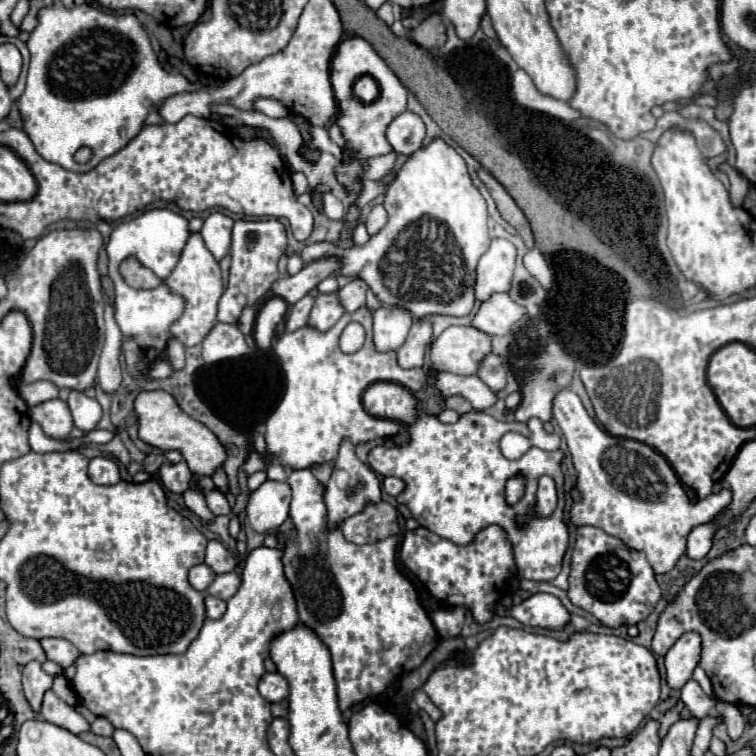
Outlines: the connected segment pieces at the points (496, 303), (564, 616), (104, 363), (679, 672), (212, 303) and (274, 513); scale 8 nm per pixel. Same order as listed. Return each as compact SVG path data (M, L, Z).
M494 293L480 305L472 325L488 335L506 335L524 313L526 311L516 305L508 293Z
M536 593L530 599L522 601L520 605L514 605L504 611L502 605L496 609L498 615L510 615L518 619L524 625L530 627L542 627L550 631L560 631L570 623L570 613L562 605L562 601L550 593Z
M112 305L104 307L104 317L106 317L106 343L102 349L100 357L100 367L98 367L98 385L114 393L122 381L122 369L120 369L120 355L122 355L122 331L114 319L114 309Z
M696 631L684 633L664 655L666 657L666 681L670 687L680 689L692 677L702 653L702 637Z
M190 233L188 243L182 251L182 257L180 257L178 265L174 267L174 271L166 279L166 285L168 285L170 293L182 295L182 299L186 303L184 313L170 325L172 337L176 337L184 347L194 347L194 345L202 343L202 339L208 335L208 331L216 323L216 305L218 305L218 299L224 291L218 269L220 269L218 261L206 249L200 233Z
M264 481L246 505L246 517L254 531L266 533L278 529L288 519L290 509L290 485L286 481Z

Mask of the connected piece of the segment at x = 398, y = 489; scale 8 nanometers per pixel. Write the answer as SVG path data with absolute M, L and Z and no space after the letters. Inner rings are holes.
M384 477L384 489L392 497L398 497L406 489L406 483L402 483L402 479L398 479L398 477Z

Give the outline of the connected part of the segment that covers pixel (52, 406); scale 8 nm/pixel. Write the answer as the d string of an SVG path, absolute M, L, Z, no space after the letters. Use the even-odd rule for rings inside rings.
M62 399L38 403L38 407L30 409L30 415L44 429L44 433L54 439L66 439L74 427L70 407L66 407L66 401Z

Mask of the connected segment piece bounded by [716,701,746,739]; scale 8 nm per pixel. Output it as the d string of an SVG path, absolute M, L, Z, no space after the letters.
M716 701L716 711L718 715L724 719L726 727L728 727L728 735L732 739L738 739L744 731L744 717L742 717L742 711L738 705L732 705L732 703L722 703L722 701Z

